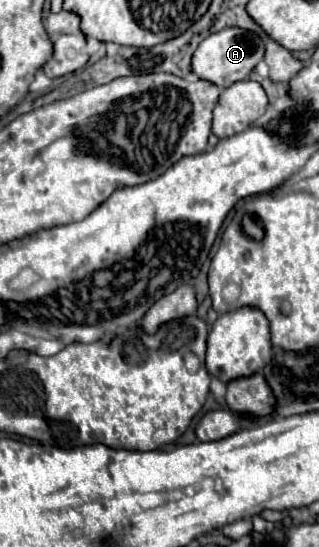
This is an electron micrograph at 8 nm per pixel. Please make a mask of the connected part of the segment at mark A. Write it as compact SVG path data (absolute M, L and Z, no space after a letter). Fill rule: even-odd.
M224 28L220 32L210 34L206 40L200 42L198 50L192 56L192 70L208 82L214 82L216 86L230 86L234 82L244 80L254 68L256 64L264 58L264 42L258 34L250 32L250 30L242 30L242 28Z

